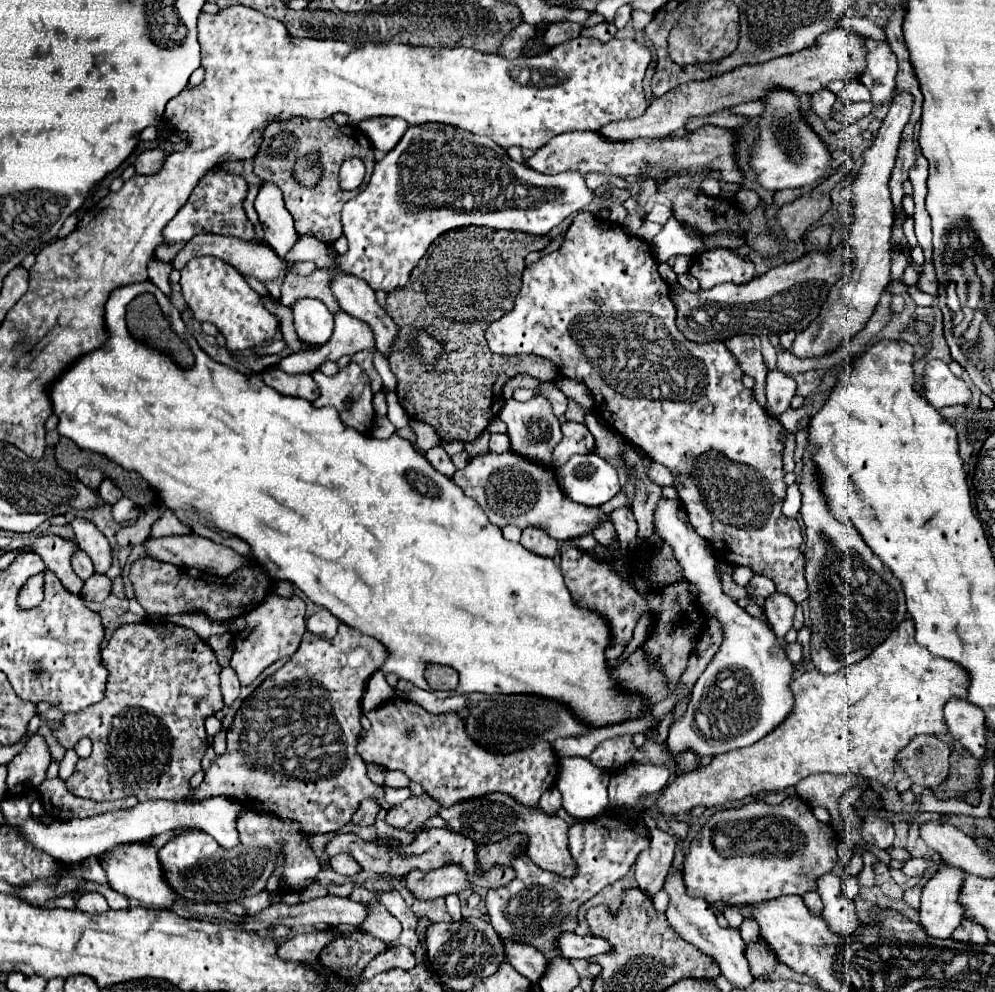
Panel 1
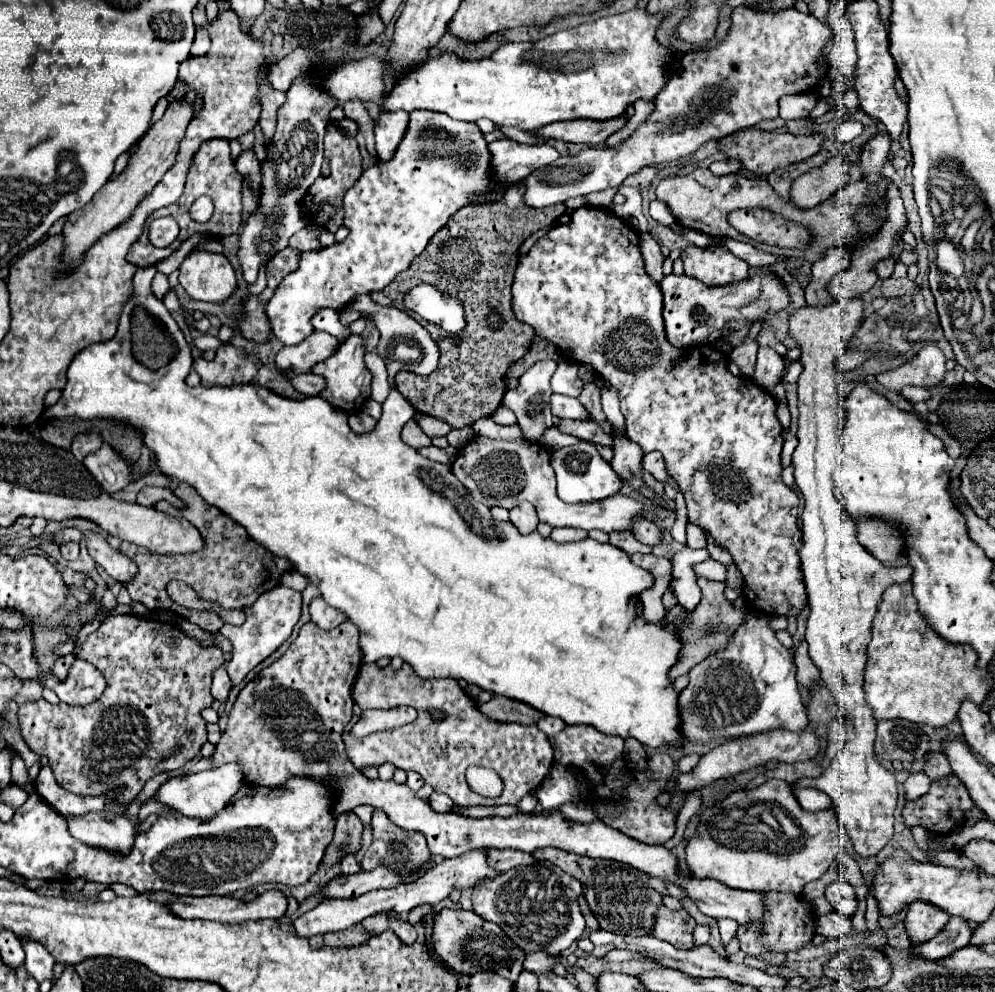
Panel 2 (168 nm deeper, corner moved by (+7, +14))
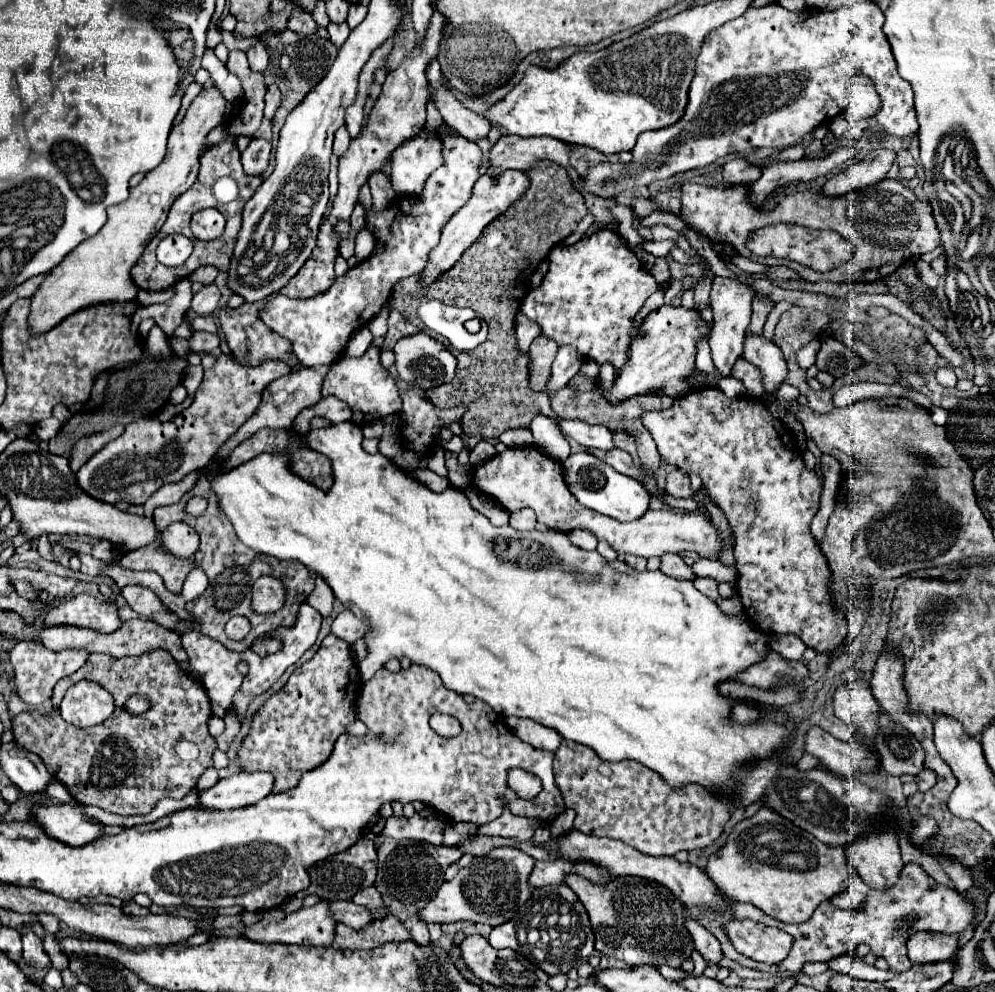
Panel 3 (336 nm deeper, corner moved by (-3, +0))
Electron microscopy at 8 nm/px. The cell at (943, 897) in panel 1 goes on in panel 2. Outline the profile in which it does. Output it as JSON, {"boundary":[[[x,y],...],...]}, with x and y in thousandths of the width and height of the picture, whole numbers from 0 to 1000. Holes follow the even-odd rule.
{"boundary":[[[916,911],[910,923],[910,935],[914,942],[914,948],[918,954],[924,954],[932,948],[936,948],[944,938],[950,935],[954,929],[954,921],[946,919],[944,915],[938,915],[936,911]]]}

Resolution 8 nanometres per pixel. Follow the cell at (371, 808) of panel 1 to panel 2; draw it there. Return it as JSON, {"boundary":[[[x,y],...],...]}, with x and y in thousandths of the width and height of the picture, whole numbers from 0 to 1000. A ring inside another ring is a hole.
{"boundary":[[[355,819],[341,821],[337,843],[327,857],[323,871],[333,875],[335,871],[343,869],[349,861],[359,861],[363,857],[363,839],[365,839],[365,831]]]}

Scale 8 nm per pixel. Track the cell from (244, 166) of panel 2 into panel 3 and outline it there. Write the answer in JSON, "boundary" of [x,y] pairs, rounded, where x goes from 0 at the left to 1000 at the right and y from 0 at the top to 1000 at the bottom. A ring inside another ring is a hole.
{"boundary":[[[254,139],[248,151],[242,155],[242,165],[246,175],[262,177],[270,165],[270,157],[272,157],[272,145],[264,139]]]}

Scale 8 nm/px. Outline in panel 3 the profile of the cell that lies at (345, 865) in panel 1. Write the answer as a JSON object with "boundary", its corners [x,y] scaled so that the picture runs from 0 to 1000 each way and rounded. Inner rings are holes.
{"boundary":[[[371,893],[371,895],[365,895],[361,901],[357,901],[355,905],[357,911],[363,911],[363,913],[369,913],[377,925],[385,925],[387,923],[387,917],[383,913],[383,903],[381,899],[377,897],[377,893]]]}

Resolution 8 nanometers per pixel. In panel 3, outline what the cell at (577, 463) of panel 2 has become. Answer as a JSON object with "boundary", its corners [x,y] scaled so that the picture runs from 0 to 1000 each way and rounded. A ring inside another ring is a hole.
{"boundary":[[[590,456],[574,458],[566,466],[566,476],[568,476],[570,492],[582,504],[582,508],[586,508],[592,514],[598,514],[600,518],[618,522],[622,526],[630,526],[630,524],[640,524],[652,512],[654,500],[640,484],[636,484],[628,478],[622,478],[620,474],[612,472],[608,466],[604,466],[602,462],[590,458]]]}

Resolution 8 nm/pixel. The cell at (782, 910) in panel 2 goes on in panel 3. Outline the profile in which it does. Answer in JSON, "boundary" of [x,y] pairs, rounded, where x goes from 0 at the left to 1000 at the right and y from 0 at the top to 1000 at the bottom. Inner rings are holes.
{"boundary":[[[920,869],[908,873],[908,877],[904,881],[904,889],[899,893],[895,893],[895,897],[873,897],[865,917],[861,917],[861,919],[845,917],[831,907],[819,915],[819,921],[811,929],[793,931],[793,929],[785,929],[775,923],[769,923],[761,913],[739,909],[739,907],[733,907],[733,909],[735,909],[735,917],[731,917],[731,919],[713,919],[713,917],[688,917],[688,919],[698,923],[725,950],[727,962],[733,964],[735,968],[741,968],[743,972],[747,972],[751,976],[791,978],[797,982],[801,982],[809,970],[833,970],[835,966],[839,966],[843,962],[855,960],[865,950],[873,952],[873,956],[879,964],[887,964],[893,970],[895,978],[908,980],[908,978],[916,976],[916,968],[912,964],[912,948],[920,938],[964,942],[972,935],[980,935],[982,921],[984,921],[982,913],[974,905],[970,905],[966,899],[962,899],[954,893],[942,891]],[[731,925],[755,925],[759,929],[785,935],[787,940],[795,942],[797,956],[795,956],[793,964],[783,972],[767,972],[767,970],[759,970],[755,966],[747,966],[747,962],[743,962],[735,954],[735,950],[731,950],[731,942],[727,935],[727,931],[731,931]]]}

